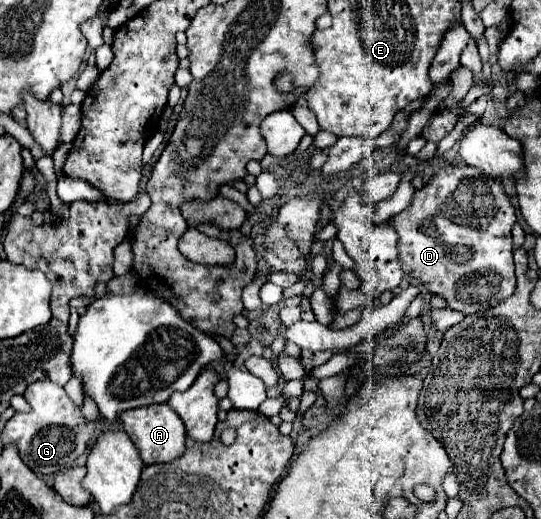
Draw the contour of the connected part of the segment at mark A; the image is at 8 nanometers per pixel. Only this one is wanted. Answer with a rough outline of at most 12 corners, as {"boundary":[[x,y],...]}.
{"boundary":[[167,402],[121,414],[143,464],[185,450],[185,426]]}

